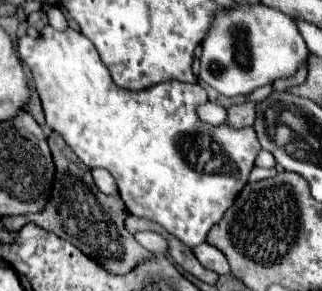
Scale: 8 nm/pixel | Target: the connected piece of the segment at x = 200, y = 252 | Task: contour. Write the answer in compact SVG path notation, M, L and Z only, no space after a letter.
M204 242L204 244L200 244L200 246L192 248L192 250L194 250L194 256L200 260L200 264L204 268L210 268L210 270L214 270L218 274L228 274L230 272L228 260L224 258L224 254L216 246Z

